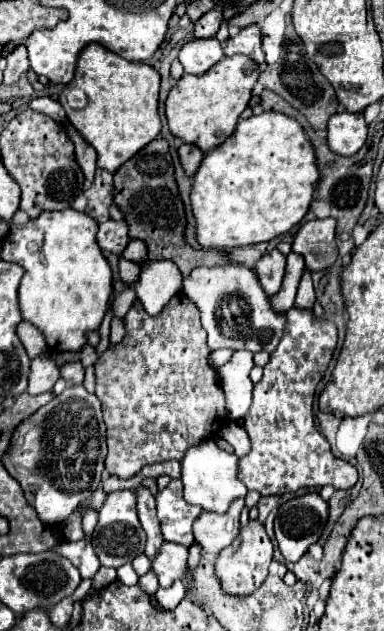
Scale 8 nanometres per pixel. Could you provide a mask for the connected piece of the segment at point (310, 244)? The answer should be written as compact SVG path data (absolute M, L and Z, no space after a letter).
M310 220L306 222L298 234L294 236L292 250L306 260L306 268L310 272L326 270L338 258L336 246L336 220Z

